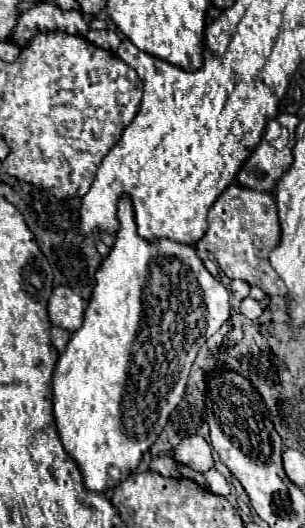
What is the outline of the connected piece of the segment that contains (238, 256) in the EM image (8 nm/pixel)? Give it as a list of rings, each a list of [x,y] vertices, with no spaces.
[[[238,184],[228,186],[208,212],[208,230],[195,248],[210,252],[222,272],[232,280],[240,278],[252,286],[260,286],[268,296],[284,296],[286,286],[268,262],[270,250],[280,240],[280,224],[276,214],[276,202],[270,194],[242,188]]]

